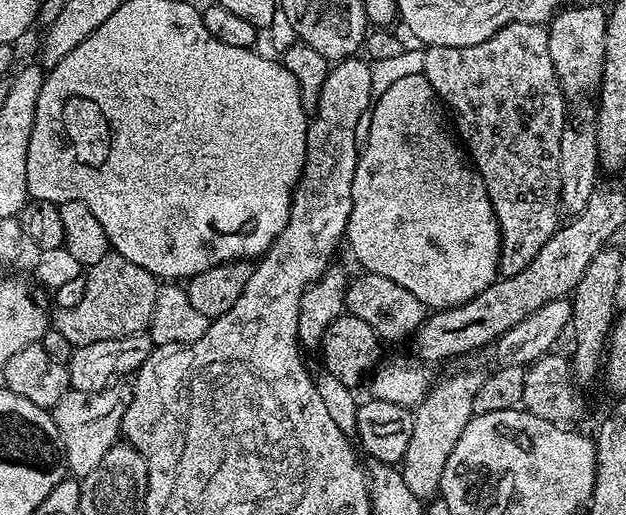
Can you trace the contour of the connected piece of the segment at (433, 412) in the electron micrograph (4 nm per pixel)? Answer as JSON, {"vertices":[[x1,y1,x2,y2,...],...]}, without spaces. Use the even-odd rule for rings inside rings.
{"vertices":[[461,372,458,376,449,376,446,380,439,381,438,384,436,381,423,402,417,405,413,412,411,442,407,442,407,454,399,465,403,482,407,482,411,494,433,498,440,493,447,458,451,458,451,450,455,450,459,434,463,434,467,422,475,415,473,403,482,379,482,373]]}

